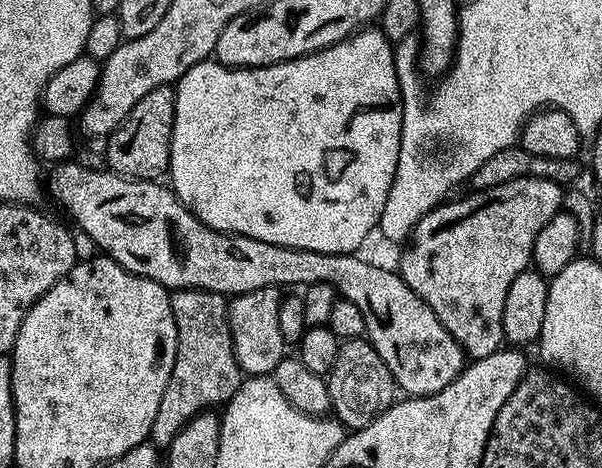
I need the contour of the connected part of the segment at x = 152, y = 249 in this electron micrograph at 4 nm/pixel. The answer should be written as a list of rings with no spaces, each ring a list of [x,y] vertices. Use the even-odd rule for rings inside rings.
[[[71,159],[65,163],[58,163],[53,166],[54,169],[50,173],[50,193],[59,201],[60,204],[66,208],[66,213],[79,225],[81,232],[89,237],[94,242],[95,246],[105,256],[109,257],[117,265],[122,265],[130,273],[135,273],[141,277],[152,279],[156,283],[160,283],[167,291],[175,289],[207,289],[213,293],[221,293],[229,295],[231,298],[239,297],[241,293],[248,291],[256,291],[260,287],[272,287],[277,285],[279,287],[287,287],[286,285],[298,285],[297,287],[305,287],[312,283],[328,283],[333,285],[338,290],[338,296],[343,301],[348,303],[356,303],[356,307],[360,310],[360,315],[364,315],[364,327],[366,328],[364,337],[369,341],[370,346],[376,351],[376,355],[380,355],[380,359],[384,359],[384,367],[388,367],[388,371],[392,375],[395,386],[399,390],[402,389],[403,394],[411,397],[427,397],[433,393],[444,391],[444,387],[448,387],[452,382],[457,379],[462,370],[468,364],[467,354],[464,352],[462,345],[451,333],[445,329],[440,322],[436,311],[432,311],[432,307],[428,307],[428,303],[424,303],[424,299],[420,299],[420,295],[416,295],[416,291],[412,291],[412,287],[408,287],[408,283],[404,283],[401,272],[390,269],[385,269],[382,265],[373,265],[370,261],[365,261],[364,258],[358,257],[362,255],[343,255],[340,253],[325,253],[324,251],[308,251],[307,249],[297,249],[296,247],[284,247],[276,243],[268,243],[264,239],[252,239],[248,235],[240,235],[239,233],[222,233],[219,229],[208,227],[201,221],[194,213],[191,213],[185,205],[179,201],[173,188],[167,187],[166,189],[157,180],[153,181],[136,181],[129,177],[121,177],[119,173],[113,171],[105,171],[101,173],[98,169],[85,169],[82,165],[77,165],[77,160]]]

